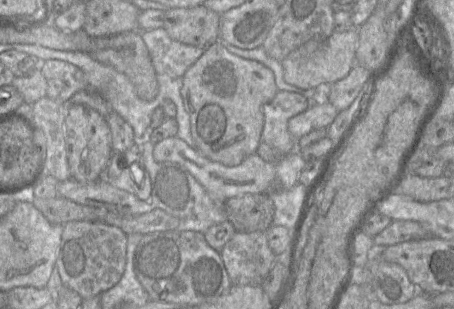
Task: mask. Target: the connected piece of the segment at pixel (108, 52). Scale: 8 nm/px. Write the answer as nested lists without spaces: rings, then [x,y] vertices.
[[[140,30],[98,38],[97,50],[90,54],[98,62],[125,74],[140,99],[150,101],[158,94],[156,72]]]

